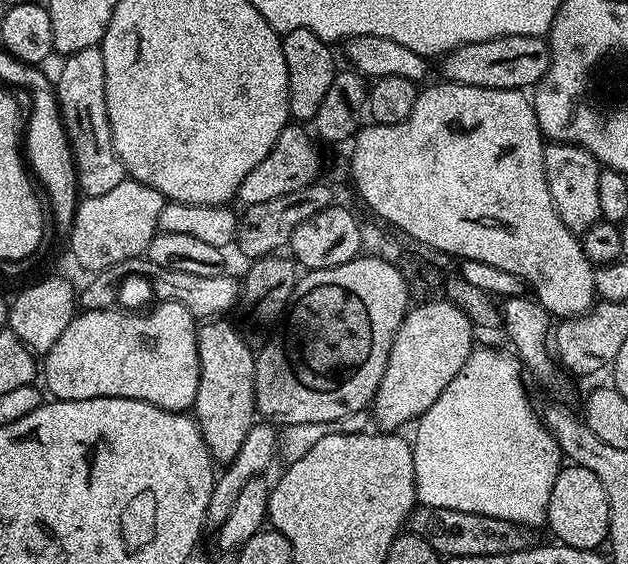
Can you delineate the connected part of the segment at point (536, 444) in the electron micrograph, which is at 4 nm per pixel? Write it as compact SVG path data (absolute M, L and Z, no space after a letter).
M476 347L465 366L457 370L457 378L441 390L441 398L419 417L415 499L420 505L485 514L528 526L542 525L546 521L549 494L561 467L561 453L537 408L535 412L531 405L522 375L521 365L514 355L506 356L495 348Z

